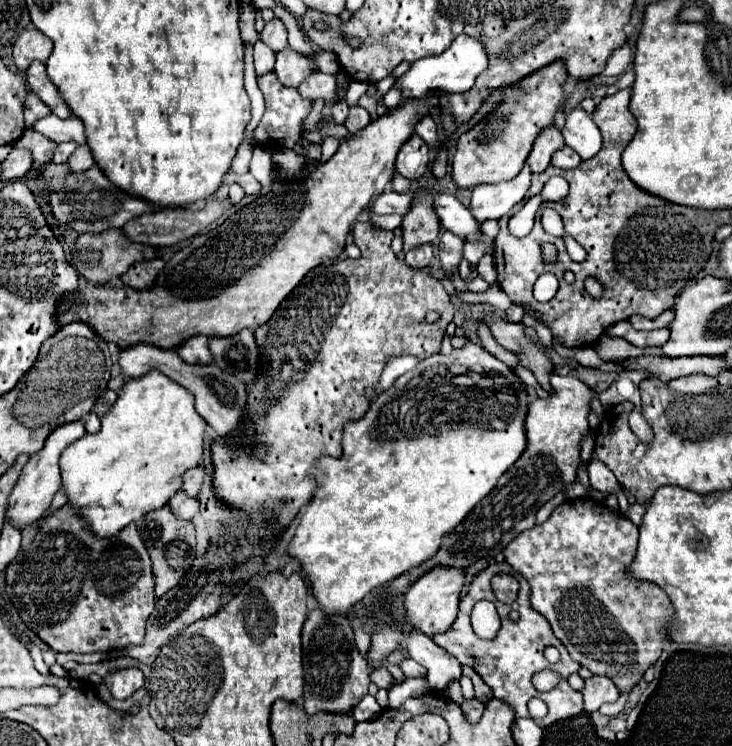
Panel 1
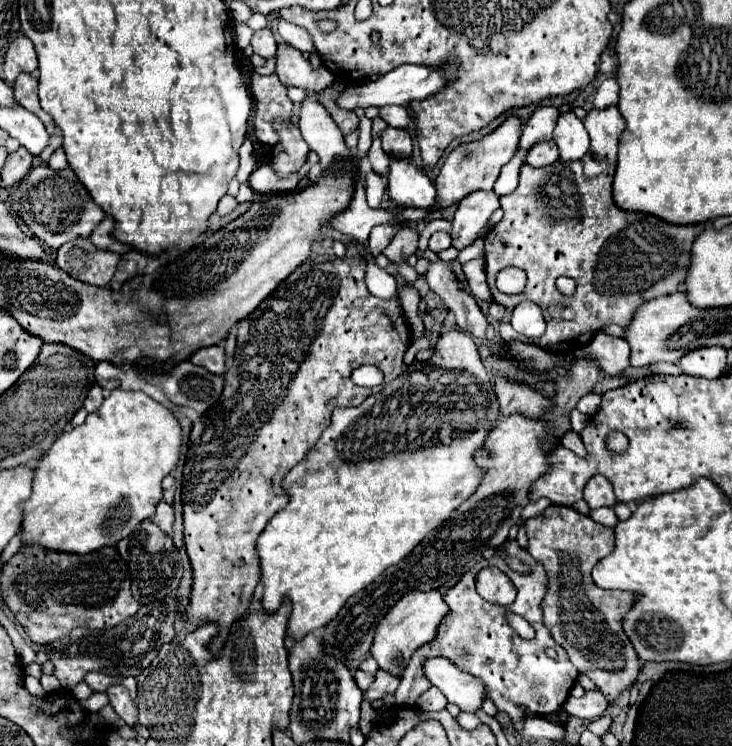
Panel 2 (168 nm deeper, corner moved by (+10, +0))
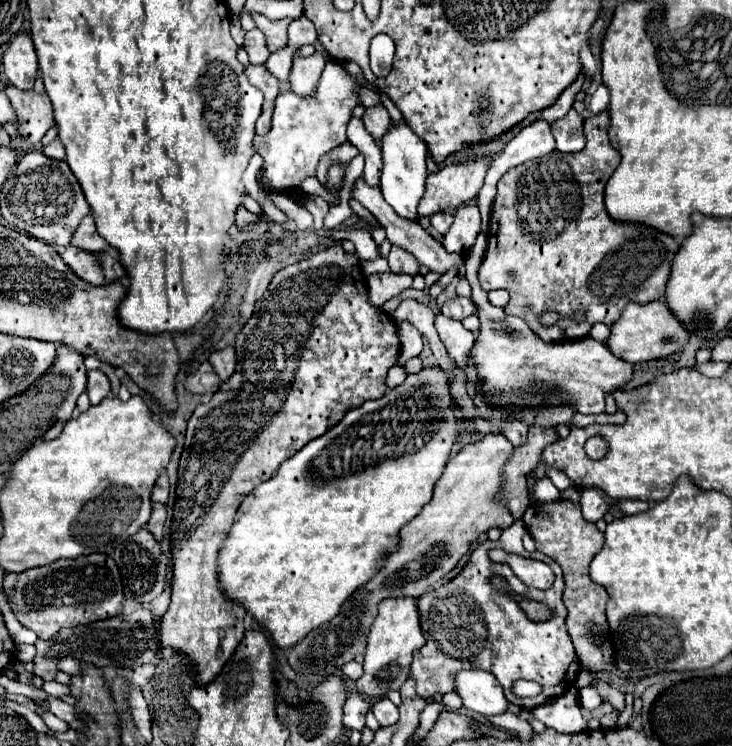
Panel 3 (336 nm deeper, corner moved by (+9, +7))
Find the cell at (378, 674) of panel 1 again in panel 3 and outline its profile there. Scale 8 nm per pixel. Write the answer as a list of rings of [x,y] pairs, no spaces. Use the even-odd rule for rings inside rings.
[[[347,662],[345,666],[343,666],[343,676],[345,678],[351,678],[351,680],[359,680],[361,678],[361,674],[363,674],[363,664],[359,664],[359,662]]]

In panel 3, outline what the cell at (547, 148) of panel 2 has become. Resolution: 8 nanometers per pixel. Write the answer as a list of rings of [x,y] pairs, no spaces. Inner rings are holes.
[[[535,120],[533,124],[521,128],[521,132],[505,146],[503,152],[499,152],[493,158],[493,164],[485,176],[485,186],[481,188],[477,200],[481,208],[481,231],[489,232],[491,222],[491,206],[495,200],[495,186],[499,178],[513,166],[519,166],[527,160],[541,158],[555,150],[555,140],[551,134],[551,126],[545,120]]]

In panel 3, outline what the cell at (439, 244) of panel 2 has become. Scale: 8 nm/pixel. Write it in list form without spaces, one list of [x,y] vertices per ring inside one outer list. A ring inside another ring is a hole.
[[[437,212],[437,214],[431,216],[431,226],[439,234],[445,234],[449,230],[451,222],[453,222],[453,214],[449,214],[449,212]]]

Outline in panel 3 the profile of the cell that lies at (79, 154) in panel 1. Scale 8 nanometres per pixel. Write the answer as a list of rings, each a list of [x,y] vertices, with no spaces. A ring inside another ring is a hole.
[[[55,140],[55,142],[47,144],[47,146],[43,148],[43,152],[45,152],[45,156],[49,156],[49,158],[55,158],[55,160],[65,160],[65,148],[63,148],[61,140]]]

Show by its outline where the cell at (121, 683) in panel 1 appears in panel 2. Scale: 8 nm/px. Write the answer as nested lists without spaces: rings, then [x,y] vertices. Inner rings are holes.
[[[112,685],[106,693],[108,693],[110,705],[118,713],[118,717],[124,719],[126,725],[136,727],[138,725],[138,709],[136,709],[136,703],[130,699],[128,689],[122,685]]]

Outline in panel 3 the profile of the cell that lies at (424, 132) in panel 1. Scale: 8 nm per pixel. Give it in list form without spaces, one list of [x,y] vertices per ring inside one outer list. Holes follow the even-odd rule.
[[[361,86],[361,88],[359,88],[359,96],[361,96],[361,104],[363,104],[365,108],[371,108],[371,106],[381,106],[379,92],[377,92],[377,90],[373,90],[373,88]]]

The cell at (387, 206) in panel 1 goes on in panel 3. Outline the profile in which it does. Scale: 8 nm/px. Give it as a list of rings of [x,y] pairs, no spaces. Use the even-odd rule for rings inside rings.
[[[485,154],[485,156],[469,158],[465,162],[453,162],[449,166],[439,168],[437,172],[431,172],[427,178],[427,192],[421,198],[419,208],[417,208],[419,216],[431,216],[433,212],[439,212],[439,210],[455,210],[455,208],[463,206],[465,202],[473,200],[483,186],[483,178],[485,178],[491,162],[493,162],[493,156]]]

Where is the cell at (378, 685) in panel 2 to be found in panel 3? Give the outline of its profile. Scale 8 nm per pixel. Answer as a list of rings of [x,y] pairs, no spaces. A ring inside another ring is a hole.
[[[351,692],[345,702],[345,728],[357,728],[363,730],[365,726],[365,714],[371,710],[371,698],[367,698],[363,692]]]

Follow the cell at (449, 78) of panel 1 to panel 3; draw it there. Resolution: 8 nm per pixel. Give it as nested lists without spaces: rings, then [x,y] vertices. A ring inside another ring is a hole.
[[[327,62],[315,96],[301,98],[293,92],[283,92],[277,96],[271,130],[265,136],[255,136],[253,140],[255,150],[263,156],[263,176],[271,182],[273,190],[293,188],[303,178],[313,176],[319,158],[347,140],[347,122],[353,108],[361,104],[357,86],[361,86],[359,80],[341,64]]]

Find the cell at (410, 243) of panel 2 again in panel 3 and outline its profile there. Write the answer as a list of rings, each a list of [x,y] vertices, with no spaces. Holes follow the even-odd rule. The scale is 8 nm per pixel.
[[[393,244],[387,260],[389,260],[389,268],[391,268],[393,274],[411,274],[411,276],[415,276],[419,272],[419,264],[413,258],[413,254],[405,252],[405,248],[401,248],[401,246]]]

